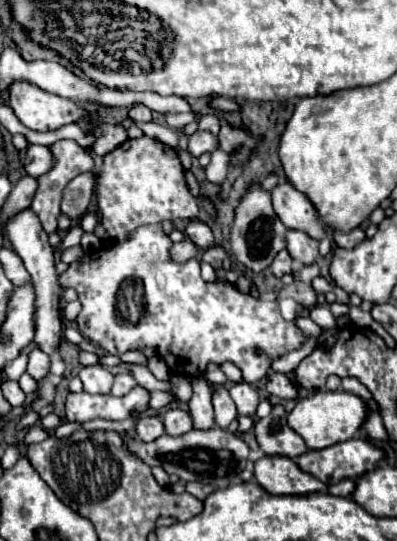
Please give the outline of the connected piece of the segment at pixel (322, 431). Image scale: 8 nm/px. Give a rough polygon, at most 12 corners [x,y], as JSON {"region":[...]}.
{"region":[[316,391],[288,413],[310,449],[360,435],[366,403]]}

